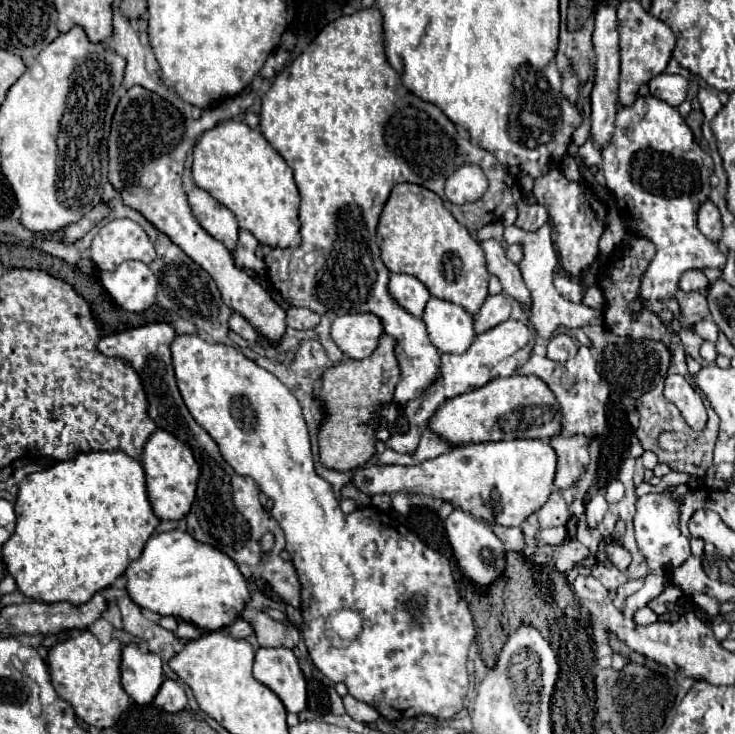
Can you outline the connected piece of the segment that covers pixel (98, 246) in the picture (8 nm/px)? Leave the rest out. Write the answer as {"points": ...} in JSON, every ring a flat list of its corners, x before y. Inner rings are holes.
{"points":[[113,219,93,237,91,261,101,271,115,271,115,267,127,259,137,259,149,265,155,261,155,245,135,221]]}

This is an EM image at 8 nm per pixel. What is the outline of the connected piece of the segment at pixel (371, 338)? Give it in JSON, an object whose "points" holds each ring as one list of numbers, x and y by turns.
{"points":[[353,313,337,317,331,325,331,337,345,357,369,357,383,335,381,319,373,313]]}

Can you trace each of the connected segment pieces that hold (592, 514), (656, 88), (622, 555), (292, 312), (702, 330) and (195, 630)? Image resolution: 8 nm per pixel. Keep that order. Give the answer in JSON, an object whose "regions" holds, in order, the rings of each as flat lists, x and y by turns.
{"regions":[[[599,487,597,493,591,497,591,501,587,503,587,523,591,527,597,527,605,515,607,507,609,507,609,503,605,499,605,487]],[[661,73,661,75,657,75,655,79,649,81,649,87,651,87,651,95,655,95,657,99,663,99,669,105,677,107,687,97,689,81,685,77,681,77,681,75]],[[607,545,605,547,605,555,621,571,627,569,629,563,631,563,631,553,625,547,621,547,621,545]],[[289,307,287,309,287,327,293,329,313,329,319,323,321,315,317,315,311,309,303,309,303,307]],[[713,319,699,321,699,323,693,327,693,331,695,331,697,335,701,335,705,341,711,341,711,343,715,343,715,341,717,341,717,335,719,335,719,327,715,325]],[[181,621,179,627,177,627,177,631,175,631,175,635,177,635,179,639,185,639,185,641,197,639,201,633,203,633,203,631,201,631,199,627,195,627,193,623,187,623,187,621]]]}

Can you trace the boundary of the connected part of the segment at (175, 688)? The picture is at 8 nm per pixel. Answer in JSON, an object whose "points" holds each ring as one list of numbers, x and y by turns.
{"points":[[165,679,165,681,161,683,161,687,159,687,153,703,155,703,159,709,167,711,167,713,177,713,177,711,181,711,181,709,187,707,187,695,185,695,183,687,181,687,177,681]]}

